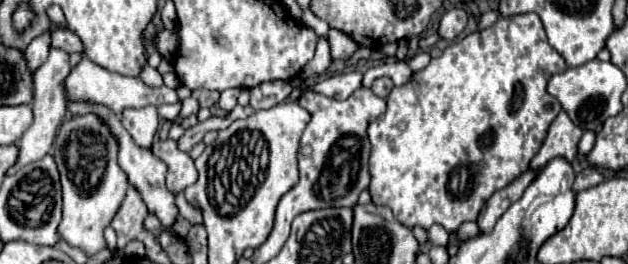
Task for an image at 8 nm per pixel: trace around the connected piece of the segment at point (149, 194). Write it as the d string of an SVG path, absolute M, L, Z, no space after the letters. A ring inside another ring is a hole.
M67 101L67 109L69 109L69 113L71 113L73 117L81 117L81 115L85 115L85 113L93 113L93 115L97 115L97 117L109 127L111 135L115 135L115 141L119 143L119 167L127 173L129 183L139 189L139 193L141 193L141 197L143 197L147 209L149 209L151 213L155 213L167 229L171 229L171 225L177 221L179 213L177 213L177 205L175 205L175 195L165 187L167 165L165 165L159 157L155 157L155 155L151 153L151 149L139 147L139 145L131 139L131 135L125 131L125 127L121 125L121 119L117 117L117 113L113 113L109 107L97 105L97 103Z

